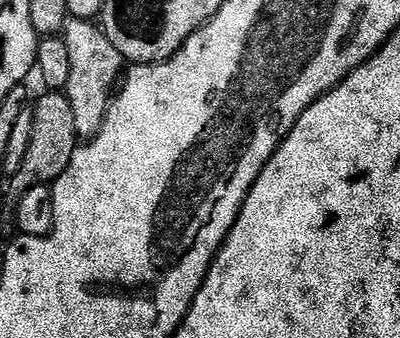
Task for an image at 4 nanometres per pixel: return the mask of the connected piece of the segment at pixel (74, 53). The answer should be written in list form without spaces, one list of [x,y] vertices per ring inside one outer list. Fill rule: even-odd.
[[[70,19],[65,25],[63,38],[71,54],[71,78],[63,92],[71,102],[71,110],[75,110],[75,130],[78,137],[92,138],[100,131],[105,116],[109,113],[113,83],[116,82],[117,75],[118,80],[122,75],[123,61],[119,50],[111,46],[104,27],[98,26],[94,21]]]

